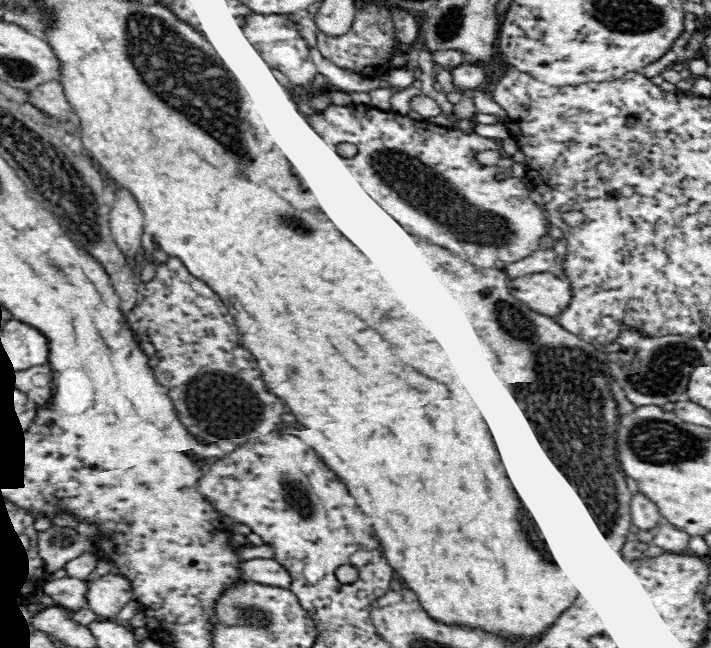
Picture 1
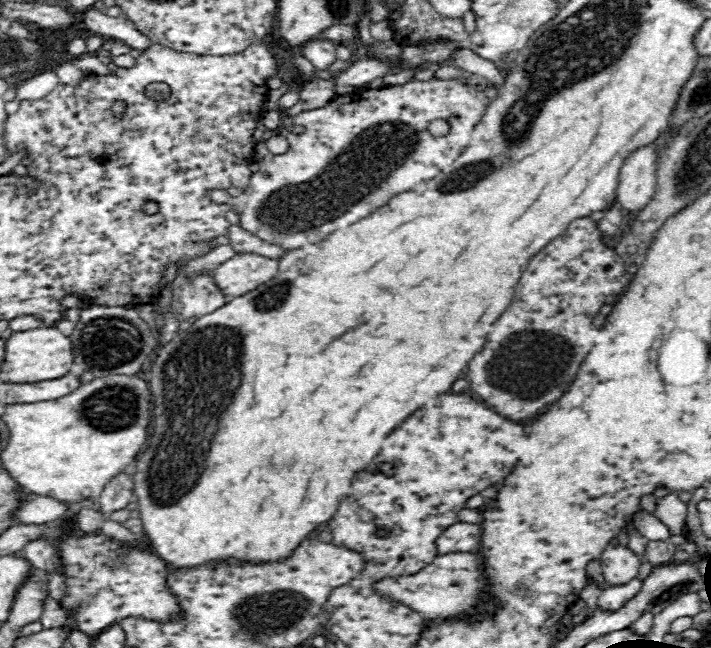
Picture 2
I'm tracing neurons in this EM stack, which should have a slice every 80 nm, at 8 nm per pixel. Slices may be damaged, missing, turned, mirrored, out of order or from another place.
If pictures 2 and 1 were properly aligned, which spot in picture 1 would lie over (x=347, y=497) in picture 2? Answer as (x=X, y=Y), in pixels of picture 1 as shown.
(x=379, y=542)

